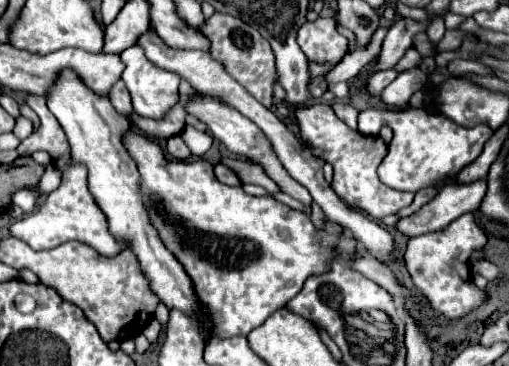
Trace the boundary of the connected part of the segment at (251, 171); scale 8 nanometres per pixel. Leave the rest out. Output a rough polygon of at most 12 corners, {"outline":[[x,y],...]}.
{"outline":[[226,159],[220,163],[238,175],[242,185],[256,183],[268,193],[278,185],[256,163]]}

